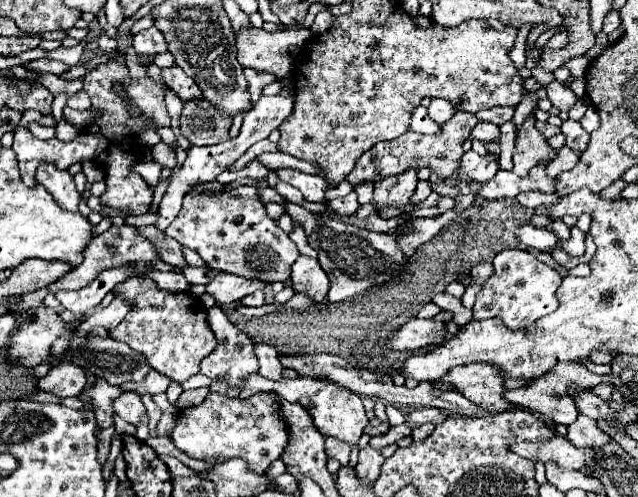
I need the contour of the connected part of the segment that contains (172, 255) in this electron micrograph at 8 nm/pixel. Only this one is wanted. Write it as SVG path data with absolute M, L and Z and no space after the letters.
M140 226L140 228L136 228L136 230L138 230L140 236L144 236L146 240L150 240L150 242L158 248L156 252L160 254L162 262L172 264L172 266L176 266L176 268L184 268L184 266L186 266L184 256L182 256L182 246L180 246L178 242L174 242L174 238L162 234L162 232L158 232L158 230L154 230L154 226Z

